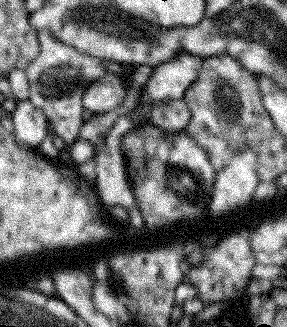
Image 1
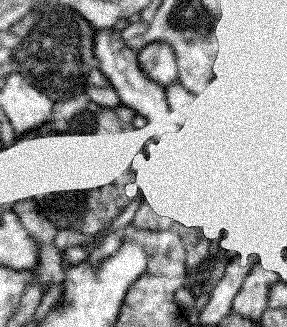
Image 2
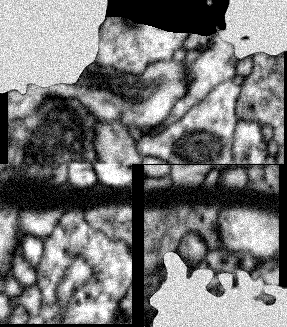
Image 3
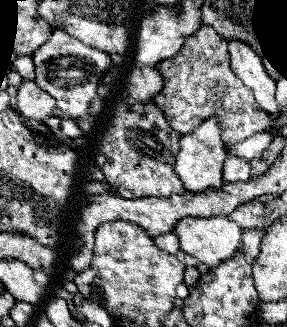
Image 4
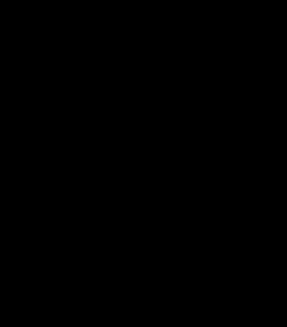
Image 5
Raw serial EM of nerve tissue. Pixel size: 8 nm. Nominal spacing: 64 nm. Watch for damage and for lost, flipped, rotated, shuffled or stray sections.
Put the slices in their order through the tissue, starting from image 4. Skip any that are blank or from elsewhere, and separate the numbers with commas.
4, 1, 3, 2

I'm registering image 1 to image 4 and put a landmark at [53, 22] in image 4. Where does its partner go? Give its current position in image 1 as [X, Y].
[39, 35]

